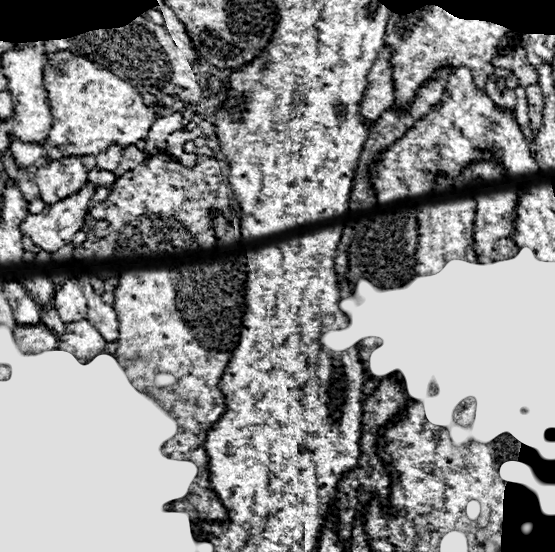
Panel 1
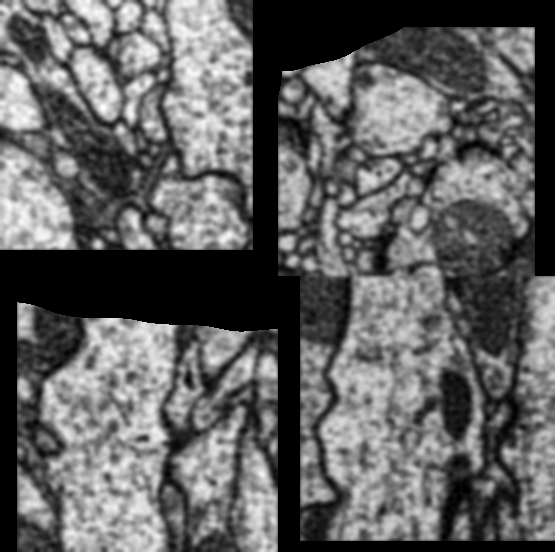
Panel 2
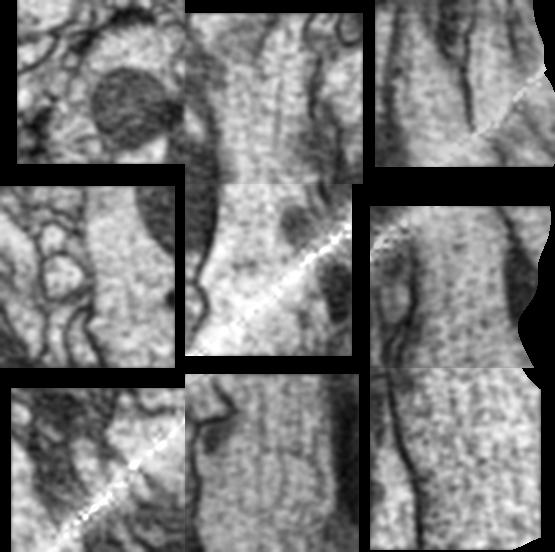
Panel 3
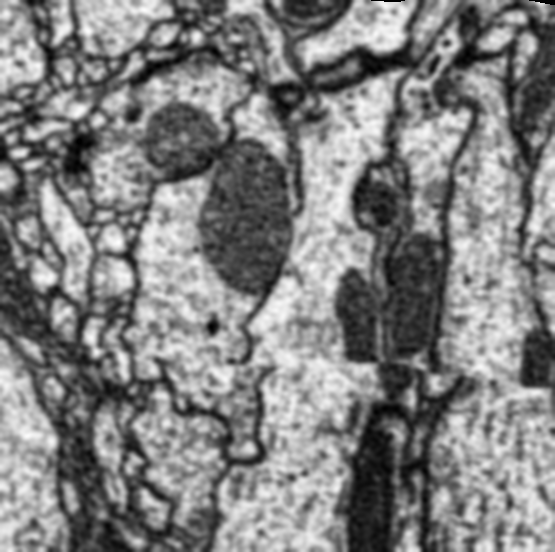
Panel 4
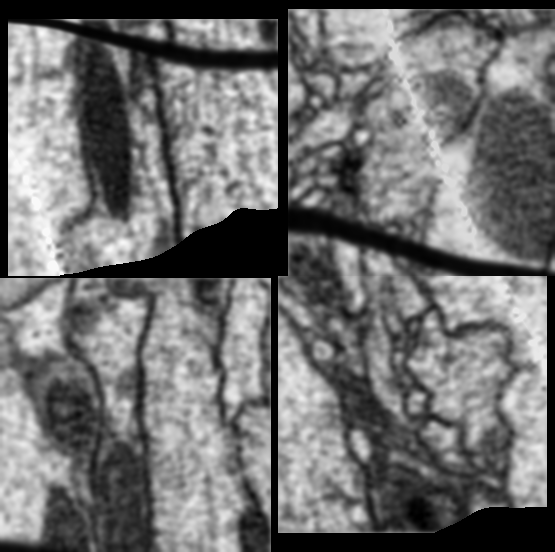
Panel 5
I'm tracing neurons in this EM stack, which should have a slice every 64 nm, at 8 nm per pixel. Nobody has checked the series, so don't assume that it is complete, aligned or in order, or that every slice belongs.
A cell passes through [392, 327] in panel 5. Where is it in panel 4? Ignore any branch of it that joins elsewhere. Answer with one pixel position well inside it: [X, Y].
[91, 333]

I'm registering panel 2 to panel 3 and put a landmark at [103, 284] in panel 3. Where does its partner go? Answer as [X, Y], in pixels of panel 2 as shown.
[179, 63]

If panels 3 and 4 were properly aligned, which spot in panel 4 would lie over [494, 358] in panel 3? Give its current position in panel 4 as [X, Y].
[526, 447]

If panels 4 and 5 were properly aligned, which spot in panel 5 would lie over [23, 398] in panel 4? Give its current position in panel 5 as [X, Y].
[294, 364]

